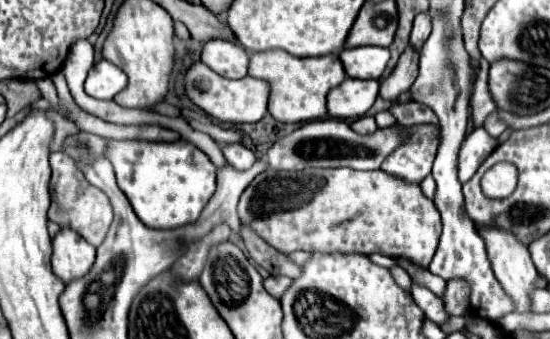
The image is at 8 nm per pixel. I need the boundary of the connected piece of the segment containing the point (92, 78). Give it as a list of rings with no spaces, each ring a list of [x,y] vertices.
[[[109,61],[91,67],[85,79],[85,93],[95,99],[113,99],[127,85],[125,73]]]

